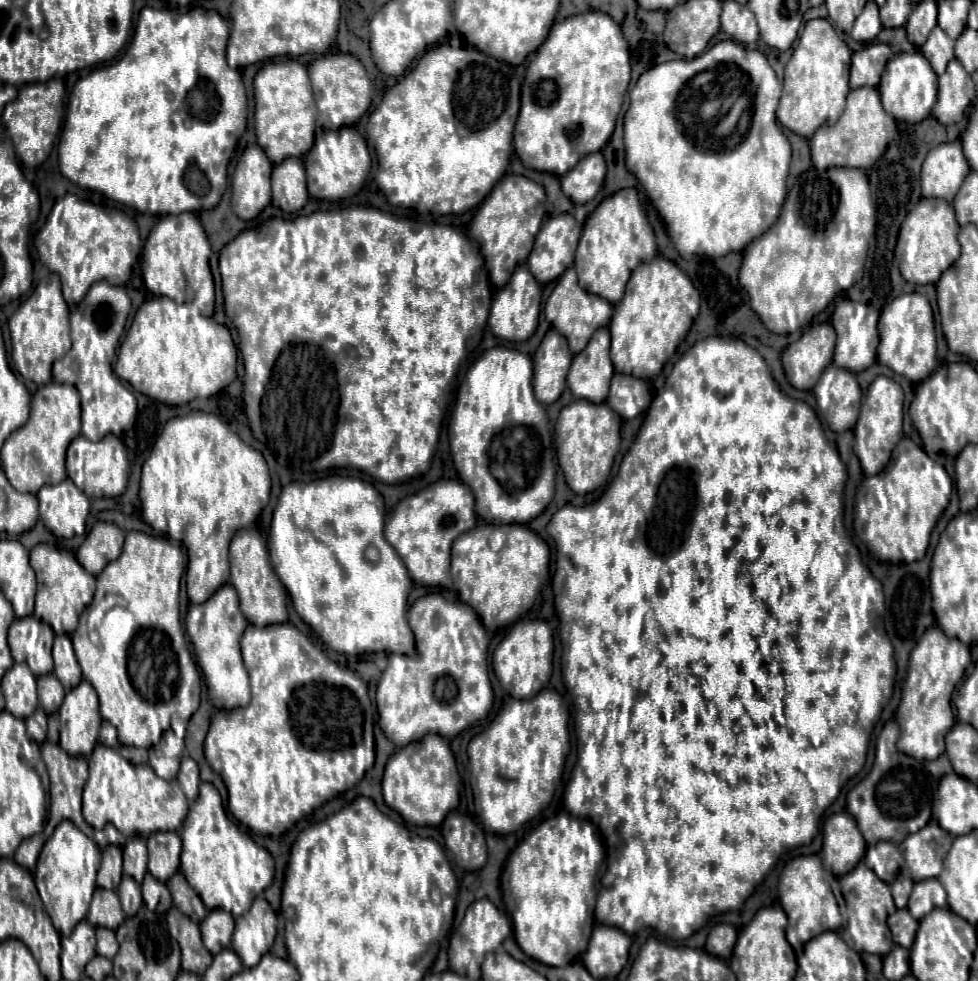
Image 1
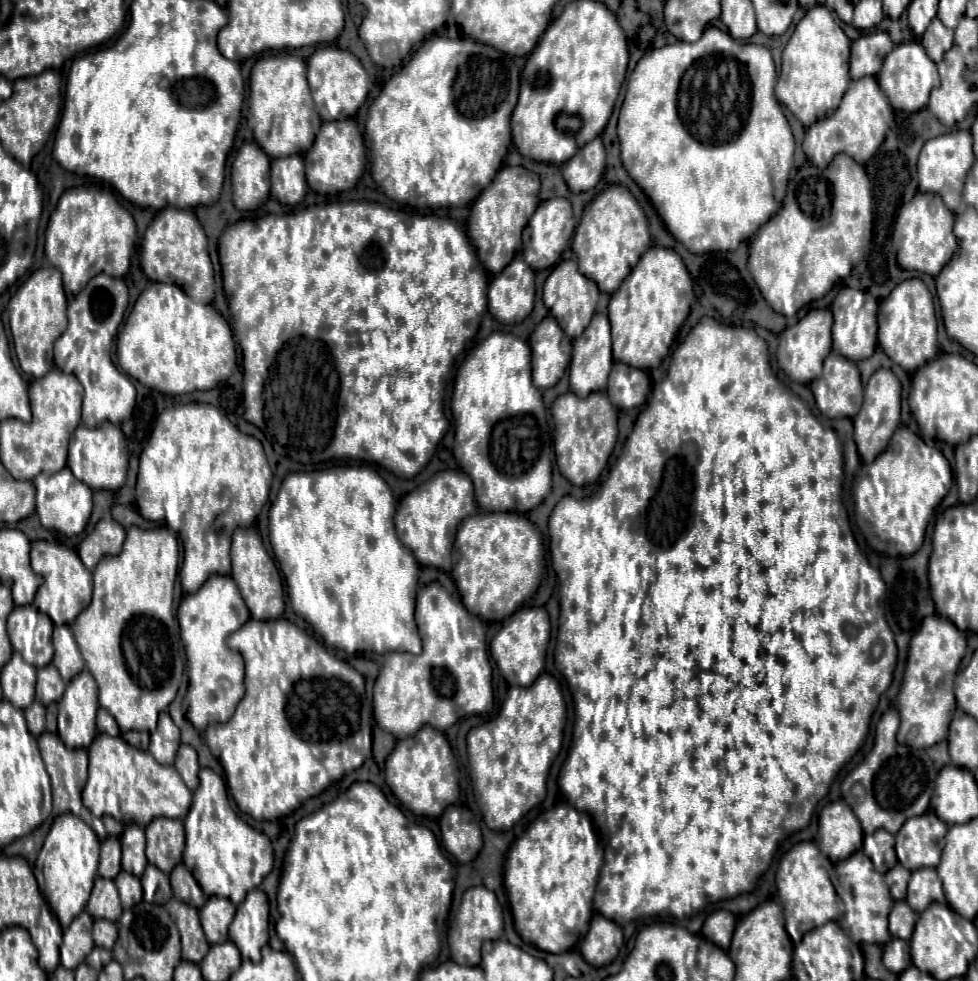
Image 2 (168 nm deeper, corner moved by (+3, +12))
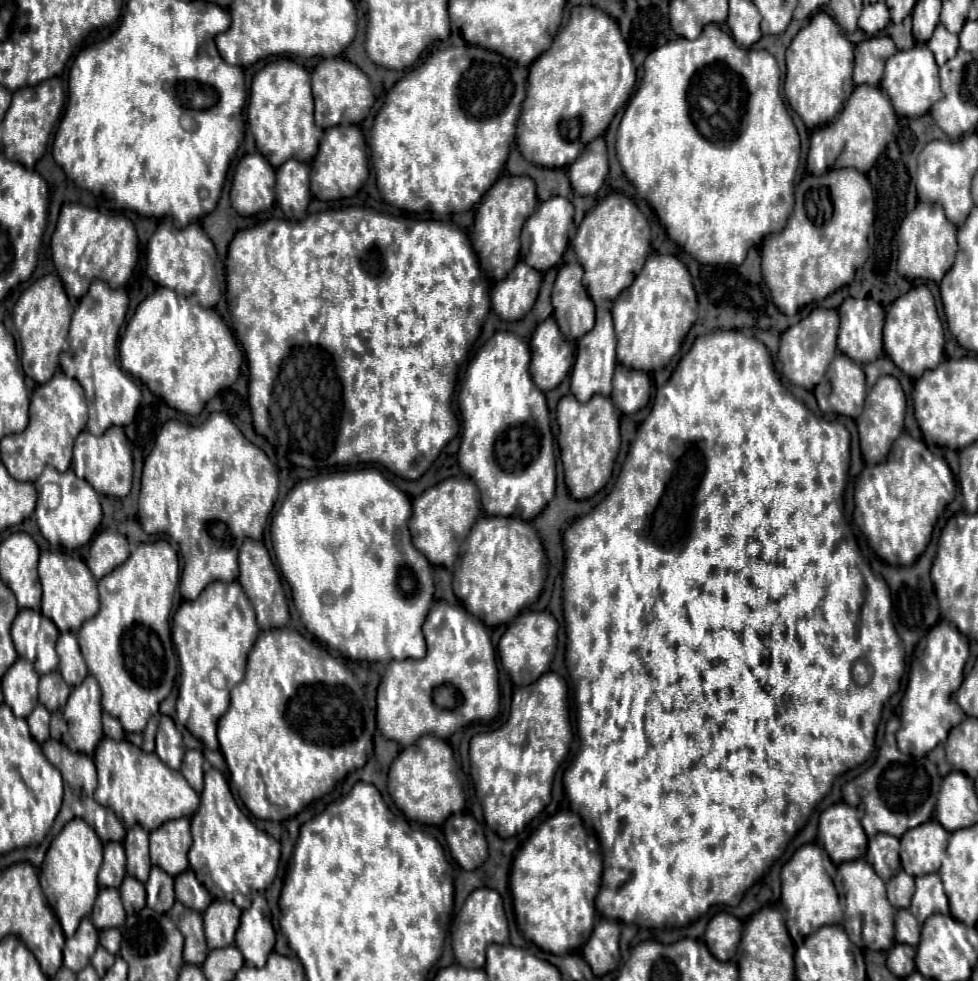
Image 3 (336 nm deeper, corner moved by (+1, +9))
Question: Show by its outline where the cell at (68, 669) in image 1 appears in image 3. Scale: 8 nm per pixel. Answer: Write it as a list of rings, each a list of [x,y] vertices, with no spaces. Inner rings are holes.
[[[62,633],[56,645],[58,657],[60,657],[60,667],[58,671],[62,673],[64,681],[72,687],[80,685],[84,681],[84,677],[88,675],[88,667],[84,663],[84,657],[80,653],[78,641],[74,633]]]

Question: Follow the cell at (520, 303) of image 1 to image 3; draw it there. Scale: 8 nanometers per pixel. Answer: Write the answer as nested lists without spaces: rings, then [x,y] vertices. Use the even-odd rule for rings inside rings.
[[[520,261],[492,291],[492,309],[506,321],[522,319],[534,305],[542,273]]]

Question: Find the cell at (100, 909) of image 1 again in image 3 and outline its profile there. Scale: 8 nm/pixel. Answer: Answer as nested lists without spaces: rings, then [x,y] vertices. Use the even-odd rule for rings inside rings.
[[[100,889],[98,899],[94,903],[94,911],[90,921],[94,921],[94,927],[98,931],[110,929],[110,927],[122,927],[124,925],[124,907],[118,895],[118,889]]]

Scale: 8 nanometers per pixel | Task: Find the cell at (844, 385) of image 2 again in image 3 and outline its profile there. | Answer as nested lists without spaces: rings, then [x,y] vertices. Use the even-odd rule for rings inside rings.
[[[836,355],[826,373],[827,385],[820,384],[814,395],[821,411],[840,413],[856,419],[866,399],[866,379],[858,363],[846,355]]]

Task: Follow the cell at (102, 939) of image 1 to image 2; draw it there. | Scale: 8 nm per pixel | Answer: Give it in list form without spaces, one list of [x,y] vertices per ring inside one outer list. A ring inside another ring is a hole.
[[[94,920],[94,944],[102,948],[112,948],[116,940],[116,924],[108,920]]]

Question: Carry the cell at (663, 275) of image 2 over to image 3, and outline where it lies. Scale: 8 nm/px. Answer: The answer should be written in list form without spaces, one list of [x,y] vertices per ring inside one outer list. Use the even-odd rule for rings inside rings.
[[[650,255],[634,283],[614,301],[612,317],[618,337],[616,353],[622,365],[640,371],[668,365],[696,321],[696,293],[686,265],[674,255]]]

